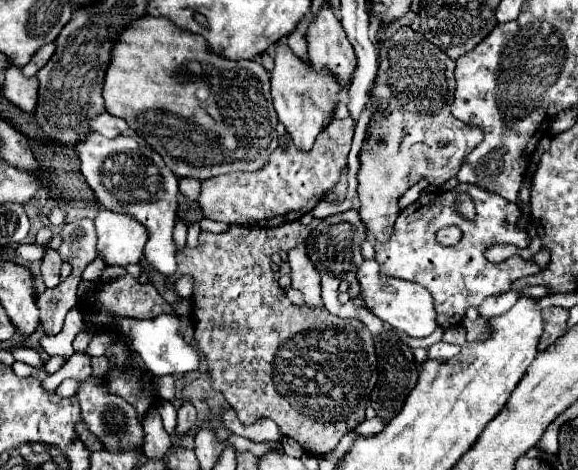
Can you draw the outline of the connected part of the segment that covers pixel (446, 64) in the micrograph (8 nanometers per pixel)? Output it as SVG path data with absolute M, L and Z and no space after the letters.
M403 26L395 38L381 44L381 64L377 82L373 86L373 98L375 106L379 106L381 100L385 100L391 108L391 114L387 118L379 118L377 112L373 112L373 124L371 124L371 136L363 144L361 152L361 168L359 168L359 216L371 236L375 236L379 242L387 242L391 238L395 220L399 216L399 198L409 190L413 184L421 180L431 180L433 184L443 184L449 178L455 178L465 156L483 140L483 132L479 128L471 128L463 122L459 122L451 114L451 98L455 92L455 62L447 58L447 54L441 48L435 48L427 38L413 32L411 28Z

